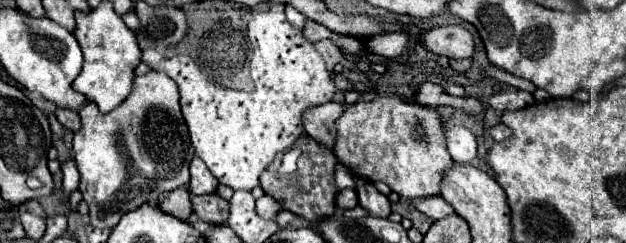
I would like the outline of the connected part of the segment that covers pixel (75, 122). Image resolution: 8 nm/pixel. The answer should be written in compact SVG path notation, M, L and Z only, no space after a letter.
M56 108L56 118L64 128L70 130L78 130L80 128L80 116L76 114L76 110L64 110L64 108Z

